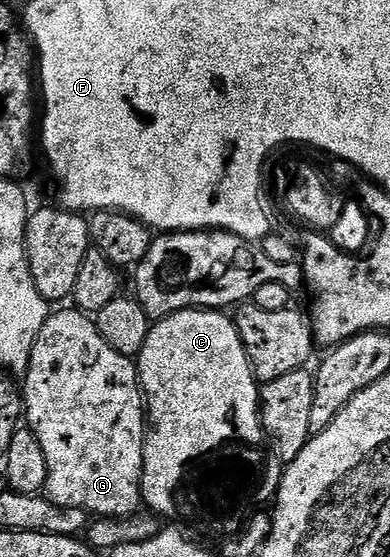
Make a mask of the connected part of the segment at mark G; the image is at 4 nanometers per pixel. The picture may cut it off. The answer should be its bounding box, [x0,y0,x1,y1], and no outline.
[22,308,146,518]

